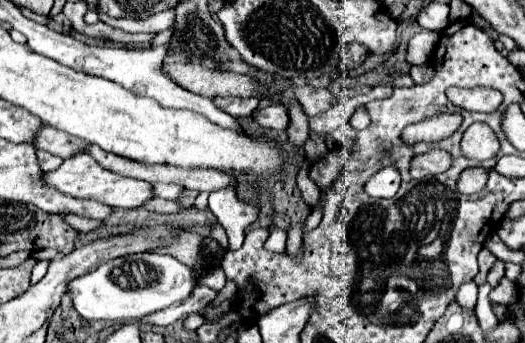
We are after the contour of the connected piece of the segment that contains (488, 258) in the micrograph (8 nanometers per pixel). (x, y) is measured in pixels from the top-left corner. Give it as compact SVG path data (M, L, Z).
M483 248L483 250L479 252L479 274L475 276L475 284L477 284L477 286L485 284L485 278L487 278L489 270L493 268L493 264L495 264L497 260L499 260L499 258L497 258L491 250L487 250L487 248Z

